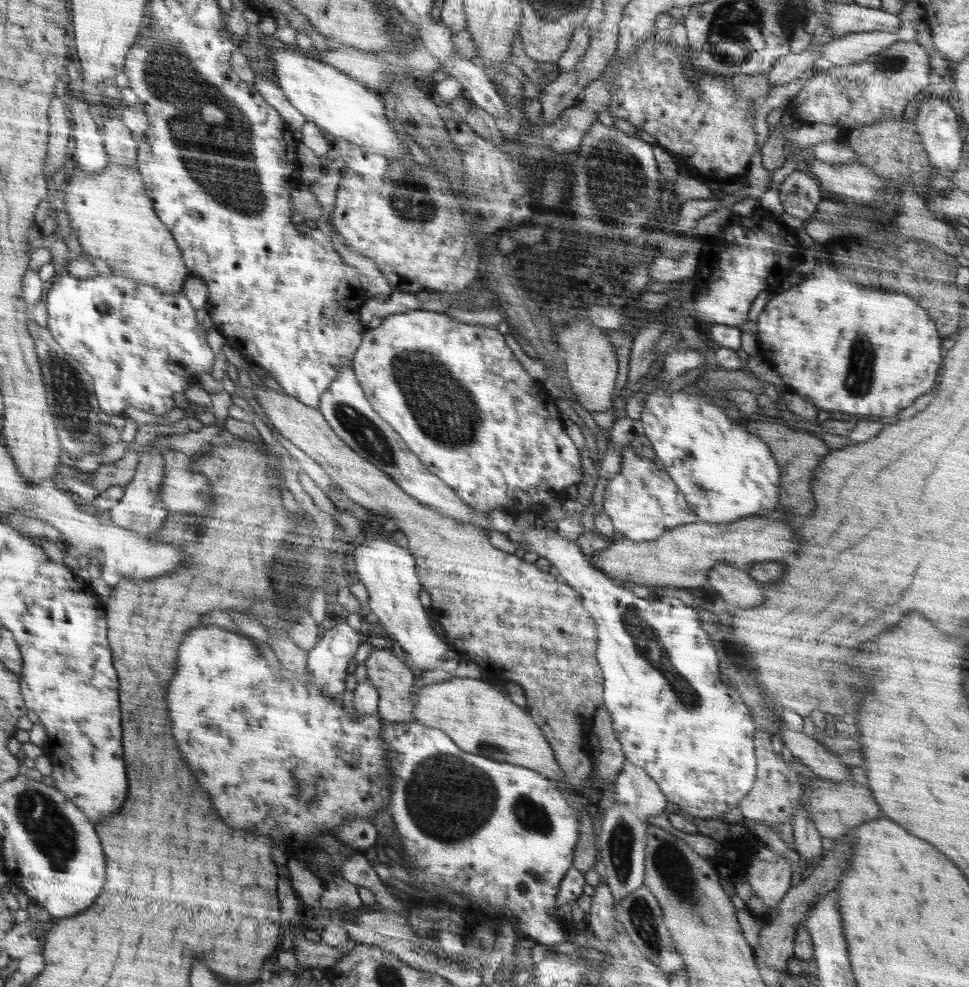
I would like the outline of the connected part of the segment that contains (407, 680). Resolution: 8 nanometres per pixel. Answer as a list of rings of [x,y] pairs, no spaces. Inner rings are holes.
[[[373,647],[370,656],[364,662],[366,665],[366,678],[374,685],[380,700],[377,713],[390,723],[414,722],[413,708],[418,703],[417,691],[414,689],[414,679],[418,675],[413,667],[405,661],[397,650],[391,648]]]

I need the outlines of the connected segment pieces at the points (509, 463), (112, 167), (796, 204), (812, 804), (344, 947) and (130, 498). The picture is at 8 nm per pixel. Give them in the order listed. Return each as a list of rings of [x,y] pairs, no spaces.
[[[413,309],[387,316],[382,319],[377,328],[367,329],[363,333],[360,346],[356,349],[351,366],[358,377],[364,394],[372,408],[387,422],[387,424],[402,437],[407,447],[421,460],[421,463],[443,480],[458,498],[461,498],[470,508],[488,514],[492,510],[514,508],[518,512],[534,512],[545,516],[548,504],[559,498],[564,502],[567,498],[566,488],[578,485],[582,480],[582,462],[579,450],[565,432],[561,413],[556,407],[556,400],[550,395],[546,401],[547,391],[539,390],[537,381],[532,379],[522,367],[518,359],[506,345],[504,335],[495,326],[464,324],[446,313],[438,313],[425,309]]]
[[[108,161],[108,166],[96,176],[85,174],[78,168],[78,172],[67,183],[61,207],[68,215],[70,228],[78,238],[83,252],[87,252],[92,260],[96,258],[104,260],[111,272],[121,273],[130,280],[152,285],[162,290],[162,293],[181,293],[188,278],[188,270],[185,262],[182,262],[180,249],[174,237],[158,219],[150,199],[146,196],[138,168]]]
[[[796,169],[780,184],[780,202],[784,212],[809,222],[813,219],[818,203],[823,199],[821,187],[811,174]]]
[[[813,775],[812,777],[814,777],[813,783],[805,794],[809,800],[807,810],[810,812],[816,830],[824,837],[826,843],[835,841],[862,822],[868,822],[880,816],[881,808],[867,785],[857,781],[833,781],[819,779]]]
[[[301,935],[294,938],[293,943],[292,951],[301,971],[311,967],[322,968],[325,971],[331,969],[332,965],[342,958],[346,951],[351,951],[356,945],[360,945],[360,942],[349,939],[340,946],[330,946],[322,941],[307,940]]]
[[[146,451],[139,453],[139,463],[132,480],[124,487],[122,499],[105,513],[105,517],[122,528],[128,528],[140,535],[148,534],[164,524],[166,510],[160,500],[159,490],[165,473],[165,458],[163,451]]]

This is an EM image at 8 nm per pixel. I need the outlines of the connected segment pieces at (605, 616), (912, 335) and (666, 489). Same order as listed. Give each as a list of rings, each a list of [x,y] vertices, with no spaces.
[[[517,526],[511,529],[507,535],[515,543],[522,543],[526,546],[527,551],[536,552],[540,557],[549,560],[554,568],[562,575],[565,582],[574,590],[580,592],[581,603],[585,609],[593,616],[594,623],[598,625],[598,644],[596,644],[596,659],[603,676],[603,706],[608,710],[608,714],[612,719],[612,726],[616,733],[618,742],[621,742],[621,749],[625,754],[625,758],[651,776],[658,786],[662,789],[668,801],[677,804],[681,811],[688,816],[700,817],[702,819],[719,819],[720,816],[732,808],[738,808],[742,798],[748,794],[753,788],[753,784],[757,780],[757,761],[755,756],[754,734],[756,726],[752,722],[750,710],[748,706],[742,704],[742,698],[736,694],[736,690],[728,684],[720,682],[720,670],[718,670],[718,654],[712,646],[712,642],[708,640],[708,634],[702,629],[701,621],[694,608],[690,608],[690,604],[674,597],[656,597],[651,595],[648,598],[640,598],[626,588],[616,586],[612,579],[604,574],[600,569],[591,565],[590,556],[584,554],[574,540],[568,540],[565,536],[552,530],[546,530],[545,527],[534,527],[522,532]]]
[[[834,268],[806,275],[806,282],[792,286],[768,300],[758,316],[758,355],[772,366],[798,396],[822,410],[895,417],[918,396],[932,390],[940,364],[942,348],[935,322],[916,301],[902,292],[874,292],[846,280]]]
[[[630,443],[621,452],[620,472],[607,480],[603,507],[614,528],[634,542],[651,541],[668,529],[698,522],[666,470],[658,468],[652,460],[636,455]]]

